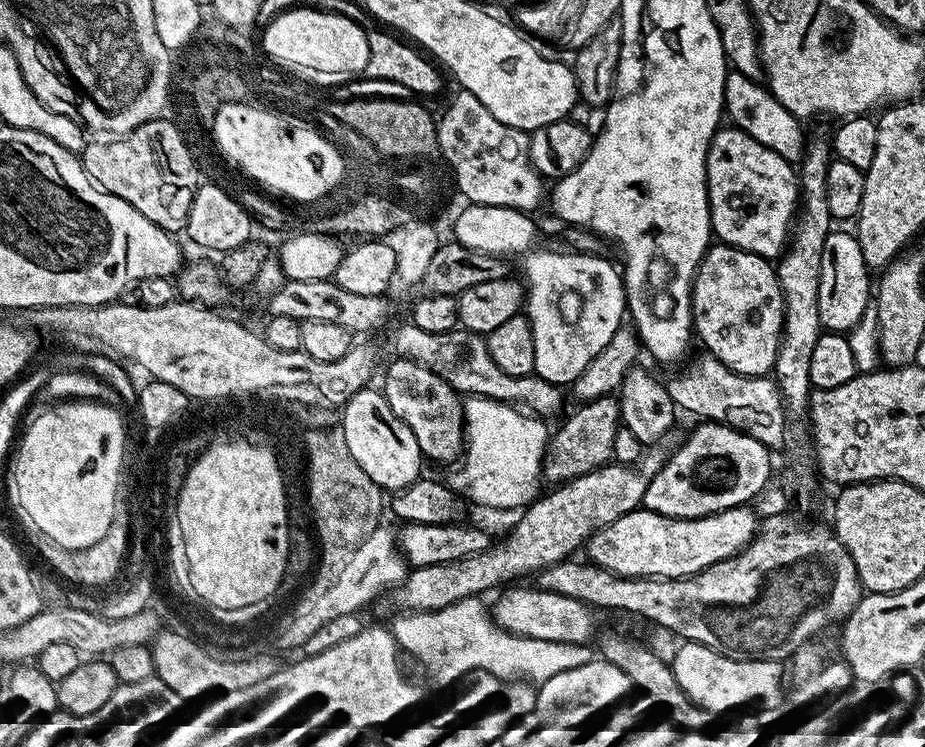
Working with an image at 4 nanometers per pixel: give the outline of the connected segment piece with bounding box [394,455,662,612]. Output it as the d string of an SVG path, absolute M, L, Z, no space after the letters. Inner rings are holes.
M645 455L635 466L619 462L609 462L602 468L596 468L593 472L587 472L581 476L575 476L564 484L553 487L552 492L545 491L543 495L532 501L519 513L520 521L512 528L512 533L501 544L493 543L484 552L475 552L461 560L454 562L438 562L434 566L422 566L412 568L400 584L394 588L396 604L400 610L408 612L433 612L439 608L450 606L459 600L465 600L471 596L483 597L484 592L491 588L499 589L507 585L518 576L535 574L542 568L548 568L551 564L559 564L561 560L569 559L573 554L585 547L588 541L598 530L610 526L610 522L618 522L626 514L636 511L644 502L644 495L650 486L652 477L660 471L661 457Z

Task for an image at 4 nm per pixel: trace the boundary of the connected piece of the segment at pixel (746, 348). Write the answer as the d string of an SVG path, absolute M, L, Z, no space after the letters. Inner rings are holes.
M713 243L709 247L707 254L702 258L702 262L698 266L696 277L692 283L692 327L698 340L701 340L708 347L705 348L707 355L721 360L734 374L742 374L743 376L768 376L772 372L772 367L776 361L778 346L780 345L780 335L784 332L784 295L782 294L782 286L776 277L776 269L773 261L766 259L765 256L750 254L746 250L738 250L729 244Z

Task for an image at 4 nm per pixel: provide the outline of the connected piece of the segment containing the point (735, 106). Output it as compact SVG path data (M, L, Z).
M729 71L724 87L724 111L727 119L735 127L742 129L750 138L762 142L766 150L774 150L774 154L782 154L782 158L796 162L803 157L806 147L806 135L800 129L801 121L774 94L769 92L763 83L747 77L740 71Z

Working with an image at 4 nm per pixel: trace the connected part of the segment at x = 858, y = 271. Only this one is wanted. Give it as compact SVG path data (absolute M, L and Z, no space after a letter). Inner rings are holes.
M851 231L829 232L826 246L822 246L822 278L818 282L818 314L821 325L827 331L848 334L865 319L864 311L870 308L868 275L870 269L855 235Z

